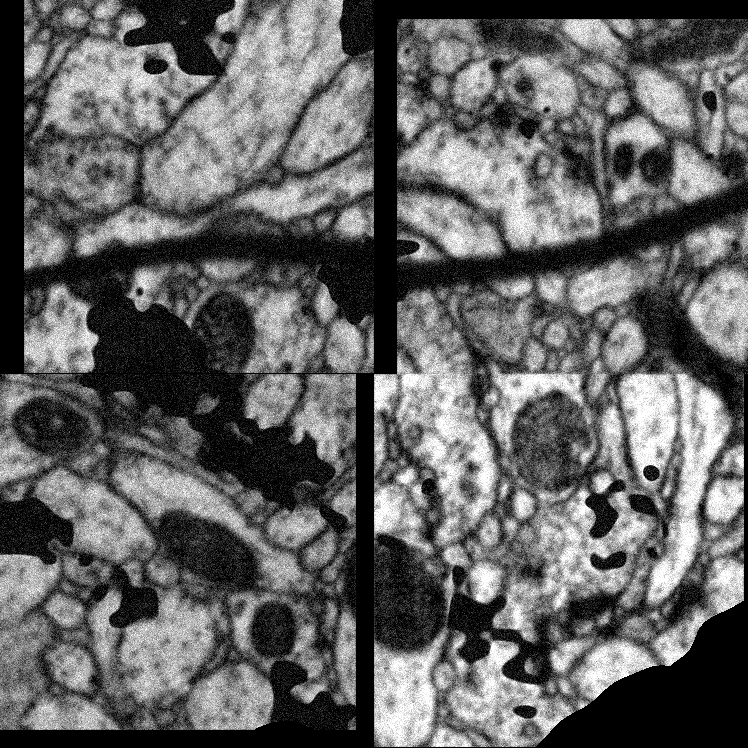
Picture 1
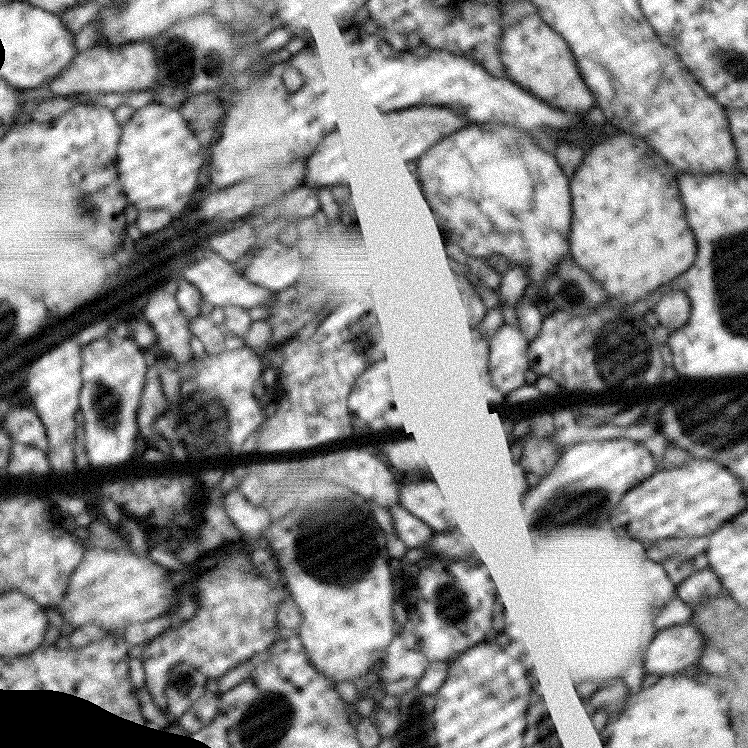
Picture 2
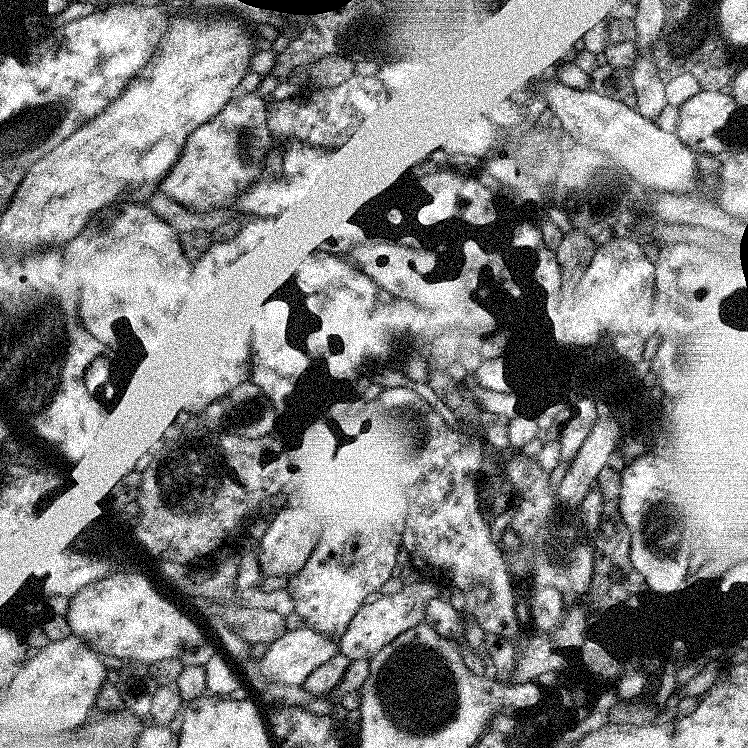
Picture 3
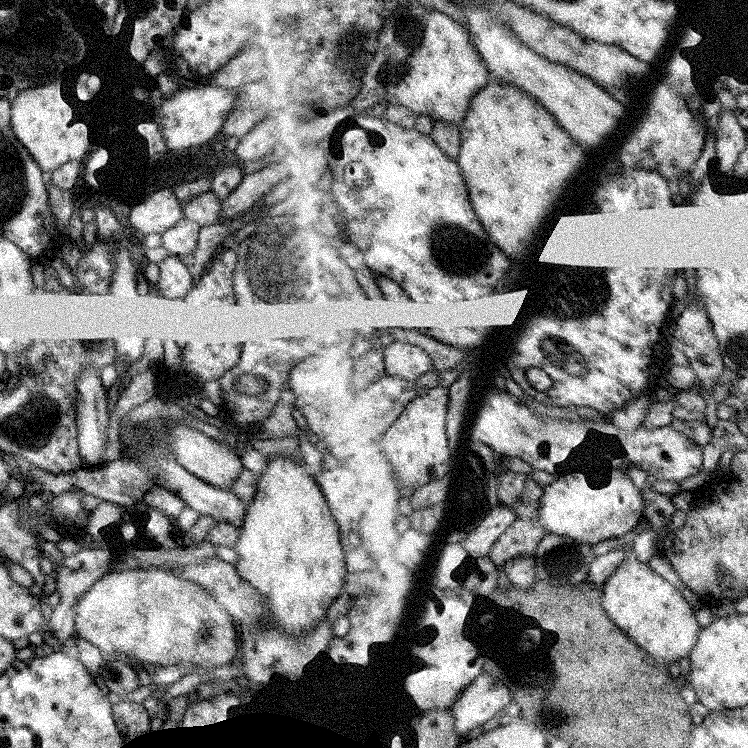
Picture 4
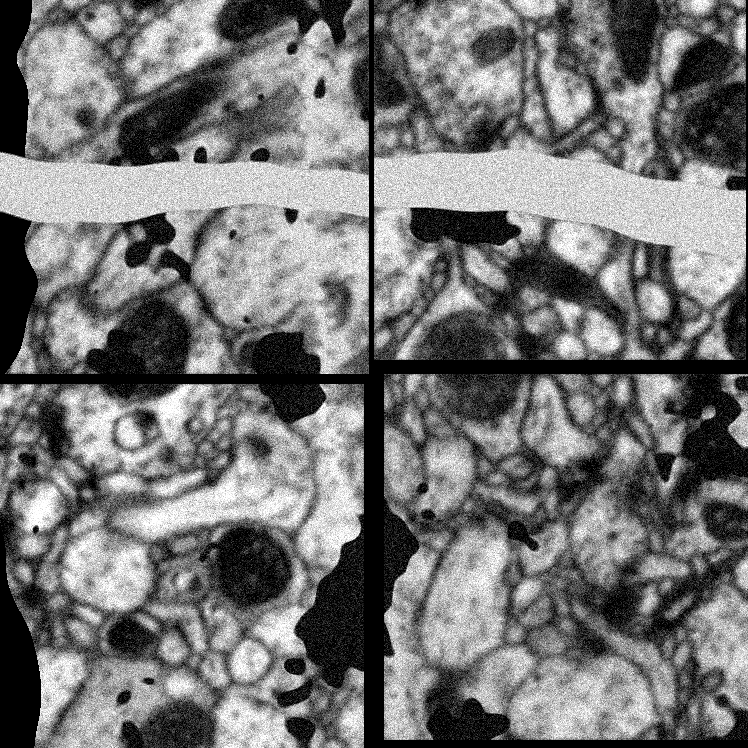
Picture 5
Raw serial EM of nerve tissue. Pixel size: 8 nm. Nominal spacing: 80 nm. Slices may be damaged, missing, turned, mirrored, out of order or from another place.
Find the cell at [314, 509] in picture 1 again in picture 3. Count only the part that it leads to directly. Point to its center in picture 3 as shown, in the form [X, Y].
[290, 660]

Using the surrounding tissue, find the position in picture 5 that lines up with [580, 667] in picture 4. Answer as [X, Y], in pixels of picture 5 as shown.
[103, 747]

